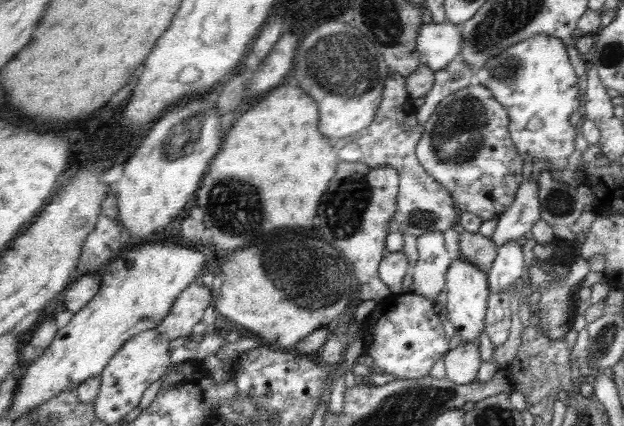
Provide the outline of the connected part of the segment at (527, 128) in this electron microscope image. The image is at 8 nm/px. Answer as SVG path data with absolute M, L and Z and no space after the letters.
M544 34L530 36L526 40L520 40L515 46L503 50L482 68L476 68L474 74L478 77L480 85L488 88L506 110L510 120L510 138L520 154L533 156L532 160L536 167L547 165L555 172L568 166L568 156L576 153L575 137L578 131L578 127L570 125L570 118L574 112L582 109L582 100L578 76L570 63L563 40Z

